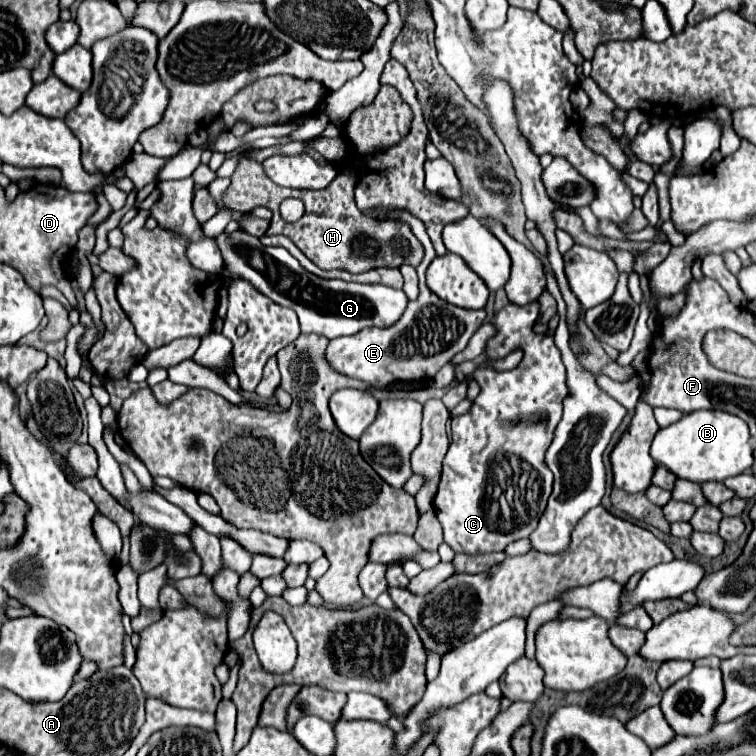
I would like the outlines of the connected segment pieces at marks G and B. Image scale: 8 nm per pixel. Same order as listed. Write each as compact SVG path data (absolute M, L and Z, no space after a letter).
M235 230L231 234L219 234L213 238L219 244L225 270L229 276L223 278L223 288L219 290L219 306L217 312L221 316L227 314L227 296L229 284L237 278L251 282L261 294L269 296L281 306L293 308L299 316L301 332L317 332L325 338L337 338L345 334L355 334L367 326L387 328L399 322L407 308L407 296L403 290L387 288L383 284L357 284L345 280L323 280L311 272L307 272L285 248L281 246L263 246L257 236L247 236L243 230Z
M699 410L683 414L681 420L667 428L659 428L655 434L651 456L657 464L669 468L677 478L685 478L697 484L739 476L753 464L753 442L747 424L727 412Z

